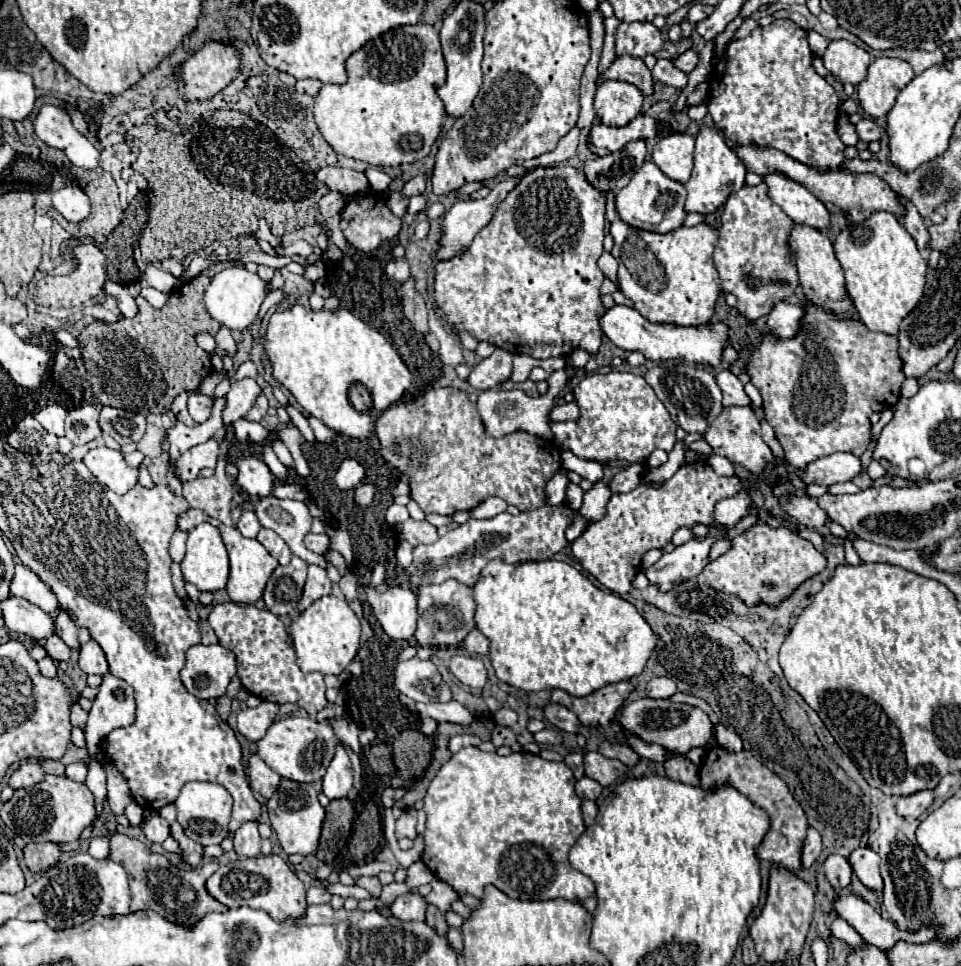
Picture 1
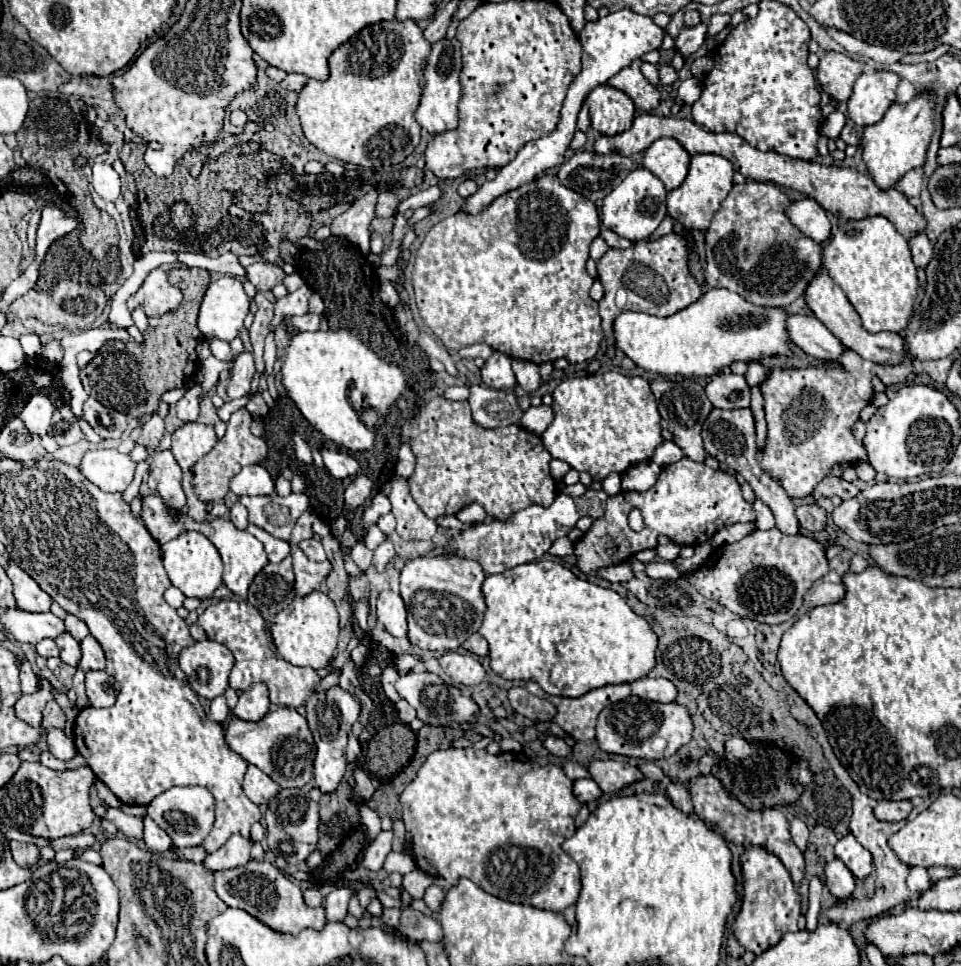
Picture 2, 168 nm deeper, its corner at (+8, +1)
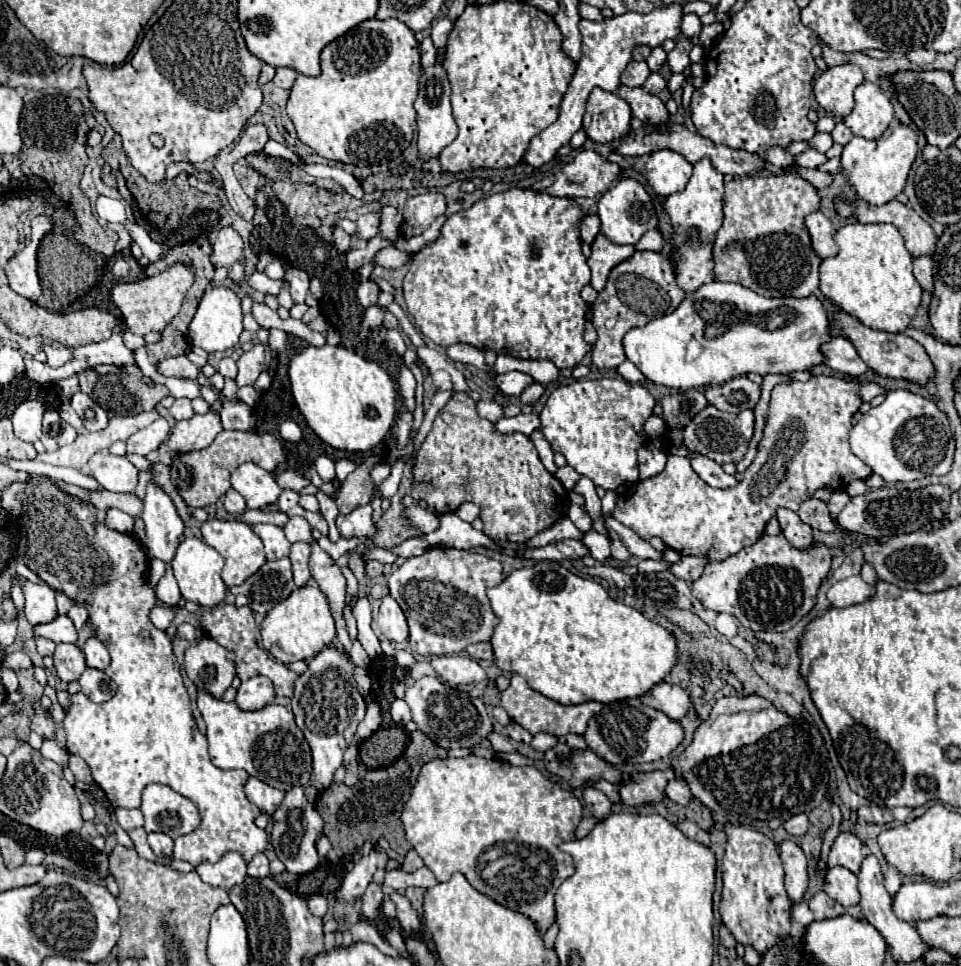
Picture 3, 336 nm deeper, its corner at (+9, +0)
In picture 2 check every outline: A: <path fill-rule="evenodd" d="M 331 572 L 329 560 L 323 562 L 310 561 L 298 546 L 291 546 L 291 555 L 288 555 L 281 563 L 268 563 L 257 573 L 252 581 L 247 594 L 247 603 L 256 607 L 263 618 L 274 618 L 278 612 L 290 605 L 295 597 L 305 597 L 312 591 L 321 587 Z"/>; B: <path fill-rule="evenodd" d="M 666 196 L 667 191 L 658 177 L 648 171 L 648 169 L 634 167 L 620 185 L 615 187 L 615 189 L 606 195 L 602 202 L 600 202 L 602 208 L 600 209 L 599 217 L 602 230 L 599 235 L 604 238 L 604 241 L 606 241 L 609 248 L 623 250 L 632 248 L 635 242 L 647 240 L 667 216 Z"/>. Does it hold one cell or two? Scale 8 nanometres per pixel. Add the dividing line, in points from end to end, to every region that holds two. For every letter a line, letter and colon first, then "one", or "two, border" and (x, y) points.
A: two, border (291, 555), (294, 576), (293, 589), (296, 595)
B: two, border (602, 228), (610, 228), (633, 243)

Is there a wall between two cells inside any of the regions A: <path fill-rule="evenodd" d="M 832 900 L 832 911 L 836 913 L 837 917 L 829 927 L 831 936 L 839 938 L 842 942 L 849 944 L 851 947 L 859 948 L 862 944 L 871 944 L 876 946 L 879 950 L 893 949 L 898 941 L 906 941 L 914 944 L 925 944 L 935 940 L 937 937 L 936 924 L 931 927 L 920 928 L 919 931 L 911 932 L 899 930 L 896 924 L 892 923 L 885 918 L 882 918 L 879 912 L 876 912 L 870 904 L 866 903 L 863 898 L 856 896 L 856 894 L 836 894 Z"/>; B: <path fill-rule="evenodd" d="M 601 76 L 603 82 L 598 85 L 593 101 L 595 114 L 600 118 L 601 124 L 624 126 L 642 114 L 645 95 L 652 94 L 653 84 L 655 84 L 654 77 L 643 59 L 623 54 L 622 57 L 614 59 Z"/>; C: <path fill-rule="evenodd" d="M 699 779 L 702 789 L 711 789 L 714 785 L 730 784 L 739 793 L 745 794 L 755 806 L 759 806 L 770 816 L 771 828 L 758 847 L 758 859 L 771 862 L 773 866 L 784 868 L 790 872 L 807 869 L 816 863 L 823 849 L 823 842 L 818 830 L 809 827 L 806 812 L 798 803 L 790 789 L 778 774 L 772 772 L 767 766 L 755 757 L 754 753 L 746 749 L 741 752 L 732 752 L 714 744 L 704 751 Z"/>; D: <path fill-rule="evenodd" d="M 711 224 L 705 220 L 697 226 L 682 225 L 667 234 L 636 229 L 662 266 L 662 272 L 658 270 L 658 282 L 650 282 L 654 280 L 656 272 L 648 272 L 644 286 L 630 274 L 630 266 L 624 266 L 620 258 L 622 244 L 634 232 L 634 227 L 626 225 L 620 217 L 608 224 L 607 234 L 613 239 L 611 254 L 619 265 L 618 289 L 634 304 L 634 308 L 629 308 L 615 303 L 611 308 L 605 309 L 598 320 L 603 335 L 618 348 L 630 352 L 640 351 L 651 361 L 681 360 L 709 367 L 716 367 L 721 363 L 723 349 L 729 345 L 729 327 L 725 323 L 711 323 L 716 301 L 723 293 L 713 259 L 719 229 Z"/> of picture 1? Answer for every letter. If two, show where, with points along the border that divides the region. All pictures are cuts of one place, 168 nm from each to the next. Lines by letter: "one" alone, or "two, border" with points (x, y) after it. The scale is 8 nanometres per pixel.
A: two, border (837, 917), (841, 917), (863, 939), (864, 943)
B: two, border (603, 79), (611, 78), (629, 81), (645, 94)
C: two, border (809, 827), (806, 830), (801, 847), (801, 868)
D: two, border (633, 308), (653, 322), (667, 322), (690, 326), (701, 325), (704, 322), (710, 323)

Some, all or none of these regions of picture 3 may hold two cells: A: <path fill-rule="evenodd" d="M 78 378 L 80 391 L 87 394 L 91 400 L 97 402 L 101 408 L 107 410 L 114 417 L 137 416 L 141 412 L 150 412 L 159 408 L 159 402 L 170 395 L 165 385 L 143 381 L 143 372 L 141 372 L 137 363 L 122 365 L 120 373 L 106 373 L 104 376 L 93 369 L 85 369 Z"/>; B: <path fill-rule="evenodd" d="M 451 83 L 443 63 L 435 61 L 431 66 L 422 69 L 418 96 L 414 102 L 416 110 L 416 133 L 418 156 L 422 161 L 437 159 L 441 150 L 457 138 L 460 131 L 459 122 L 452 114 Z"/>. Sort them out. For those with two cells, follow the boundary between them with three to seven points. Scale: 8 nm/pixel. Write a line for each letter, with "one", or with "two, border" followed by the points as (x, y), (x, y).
A: one
B: one

